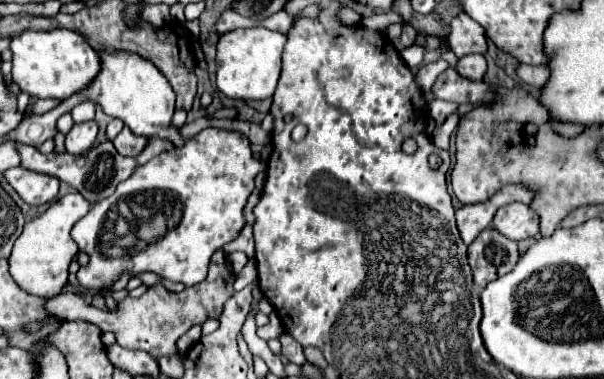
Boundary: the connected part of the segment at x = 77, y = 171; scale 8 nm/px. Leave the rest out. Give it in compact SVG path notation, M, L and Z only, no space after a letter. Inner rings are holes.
M105 141L105 143L99 143L97 147L91 147L87 151L87 155L81 155L81 157L75 157L75 155L69 155L69 153L65 153L65 155L55 155L55 153L41 155L31 145L17 145L17 153L19 153L19 159L21 159L21 167L23 169L35 171L35 173L43 173L43 175L51 175L51 177L57 177L59 181L69 183L91 205L99 203L105 197L109 197L121 181L125 181L127 177L131 177L131 173L135 169L135 159L121 157L117 153L117 149L113 147L111 141Z

